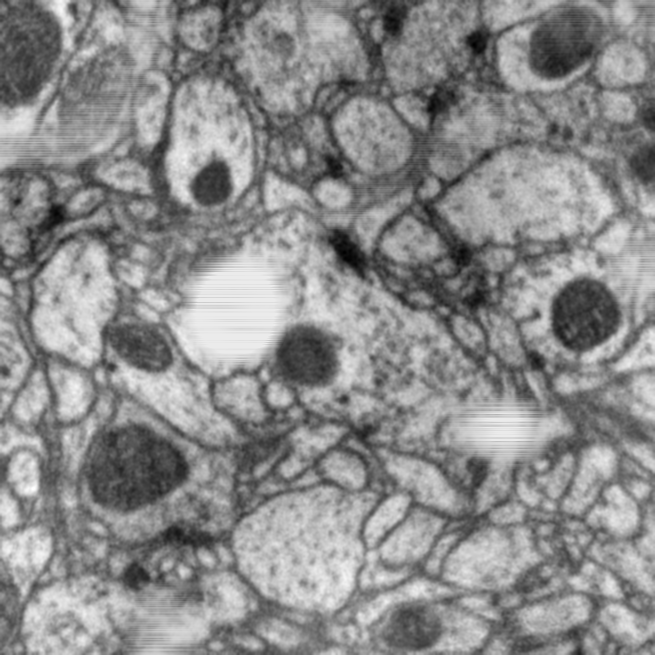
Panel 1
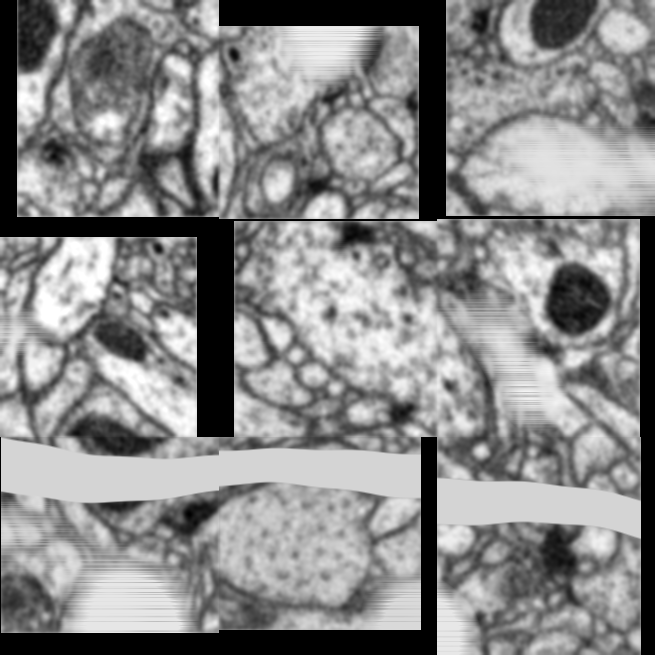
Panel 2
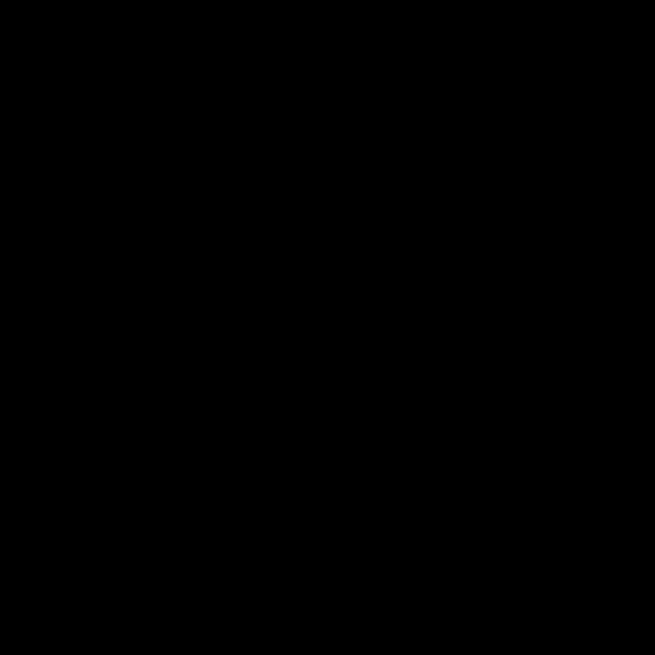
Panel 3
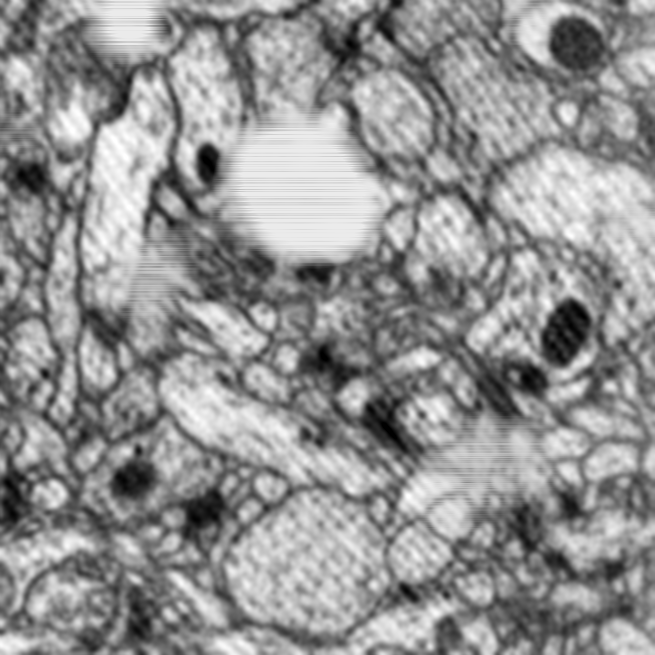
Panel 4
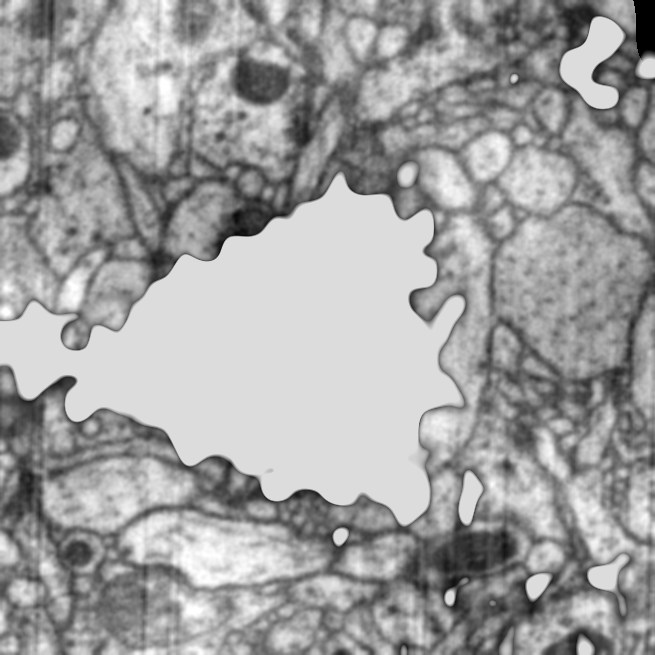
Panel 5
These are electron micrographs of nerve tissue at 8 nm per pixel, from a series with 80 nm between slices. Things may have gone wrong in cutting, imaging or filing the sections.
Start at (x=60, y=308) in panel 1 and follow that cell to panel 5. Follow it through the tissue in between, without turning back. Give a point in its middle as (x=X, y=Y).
(x=211, y=553)

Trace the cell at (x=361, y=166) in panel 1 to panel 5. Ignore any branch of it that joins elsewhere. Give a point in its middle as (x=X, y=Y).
(x=118, y=305)

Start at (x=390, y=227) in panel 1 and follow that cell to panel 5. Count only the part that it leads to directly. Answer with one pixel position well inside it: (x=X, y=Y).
(x=214, y=230)

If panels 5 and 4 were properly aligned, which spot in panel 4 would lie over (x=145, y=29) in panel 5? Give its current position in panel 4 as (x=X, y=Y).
(x=650, y=225)

